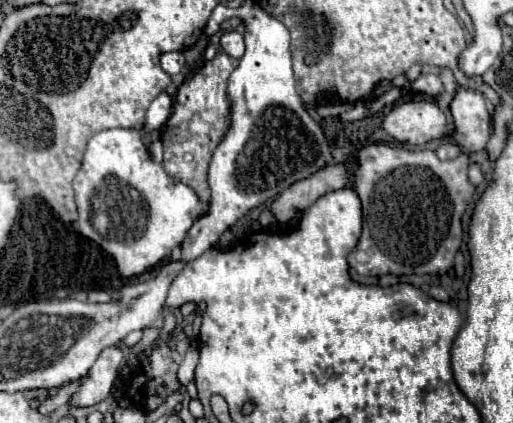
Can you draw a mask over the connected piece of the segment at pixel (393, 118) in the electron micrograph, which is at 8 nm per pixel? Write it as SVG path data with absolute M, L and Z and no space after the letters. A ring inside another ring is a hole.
M403 102L385 116L383 130L405 146L423 146L447 134L447 116L435 102Z

